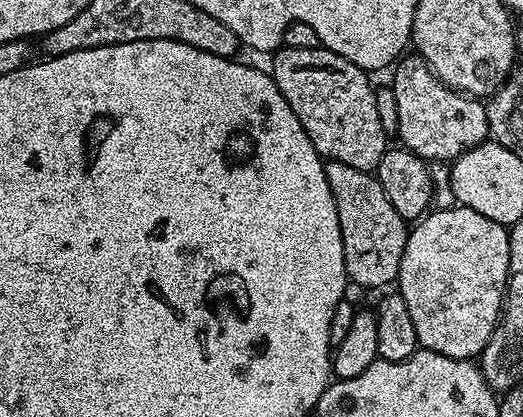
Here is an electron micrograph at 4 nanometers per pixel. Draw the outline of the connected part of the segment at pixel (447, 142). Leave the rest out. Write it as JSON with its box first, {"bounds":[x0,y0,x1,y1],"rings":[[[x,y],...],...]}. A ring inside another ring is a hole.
{"bounds":[391,55,490,162],"rings":[[[402,55],[392,72],[391,87],[395,94],[395,106],[399,106],[396,135],[401,136],[400,143],[404,147],[422,160],[452,162],[467,150],[490,139],[485,104],[480,99],[449,88],[438,76],[434,76],[433,68],[423,57]]]}

